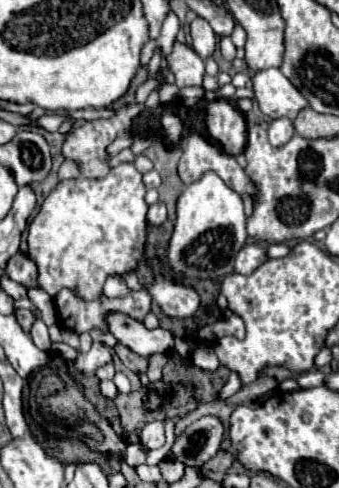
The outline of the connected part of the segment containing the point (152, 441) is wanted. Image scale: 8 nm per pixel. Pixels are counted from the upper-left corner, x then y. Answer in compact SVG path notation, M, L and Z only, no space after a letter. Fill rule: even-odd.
M152 421L142 429L140 441L146 449L160 449L166 441L164 437L164 421Z

